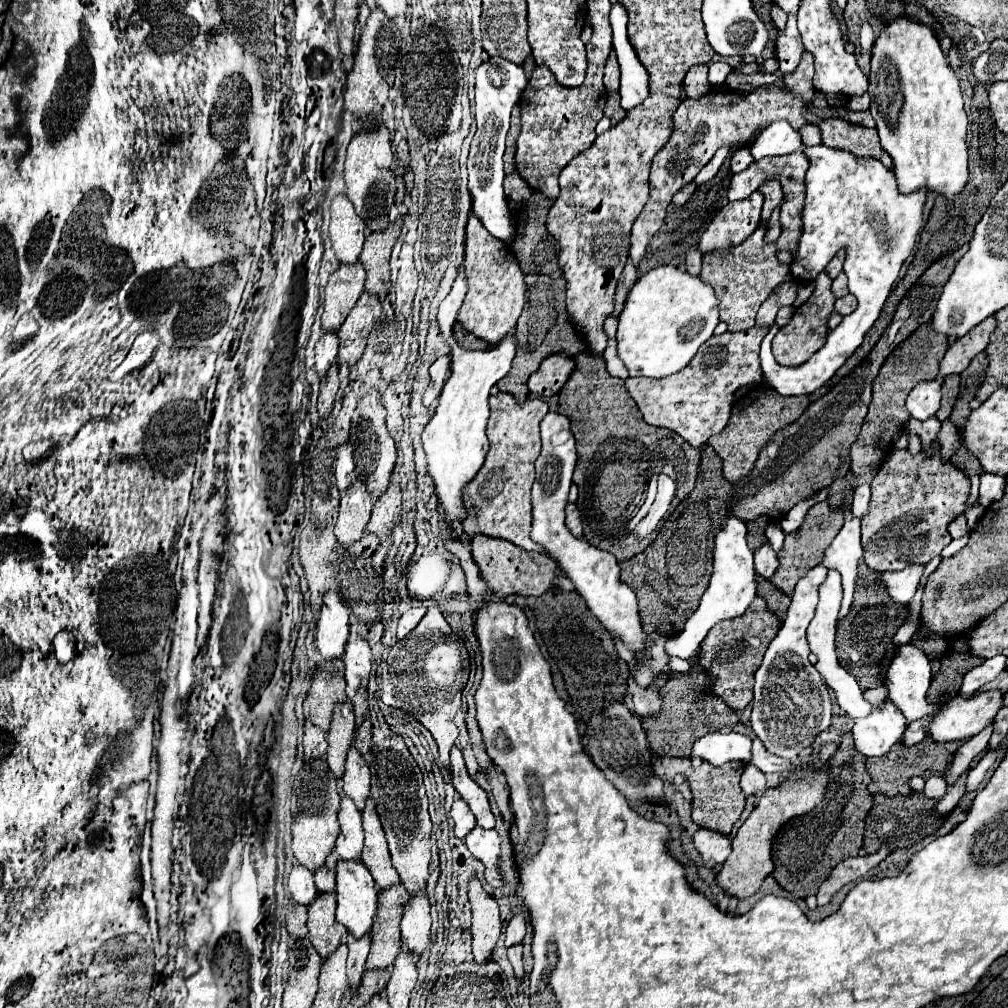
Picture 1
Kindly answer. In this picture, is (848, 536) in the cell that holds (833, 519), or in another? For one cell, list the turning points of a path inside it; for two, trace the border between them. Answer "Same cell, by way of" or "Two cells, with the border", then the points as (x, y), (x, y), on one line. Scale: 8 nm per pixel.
Two cells, with the border (820, 565), (820, 562), (823, 560), (824, 550), (832, 543), (836, 534), (844, 525), (848, 514)

